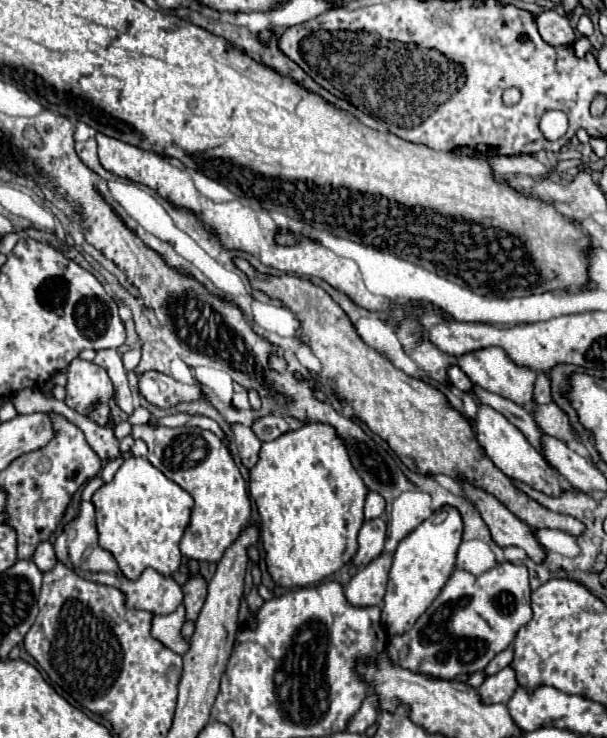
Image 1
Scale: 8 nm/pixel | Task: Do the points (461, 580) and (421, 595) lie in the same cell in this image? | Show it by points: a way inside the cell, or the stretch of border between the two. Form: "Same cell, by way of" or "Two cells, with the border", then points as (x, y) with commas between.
Two cells, with the border (388, 637), (402, 636), (410, 631), (414, 623), (420, 618), (420, 615), (438, 597), (440, 591), (442, 591), (455, 570)

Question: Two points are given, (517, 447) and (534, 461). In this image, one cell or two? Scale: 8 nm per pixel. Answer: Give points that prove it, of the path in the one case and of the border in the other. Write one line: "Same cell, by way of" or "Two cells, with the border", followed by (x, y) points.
Same cell, by way of (525, 455)

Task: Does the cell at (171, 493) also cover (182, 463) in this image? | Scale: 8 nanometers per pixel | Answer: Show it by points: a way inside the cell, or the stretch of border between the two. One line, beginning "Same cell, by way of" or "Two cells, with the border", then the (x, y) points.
Two cells, with the border (147, 458), (156, 469), (160, 469), (168, 479), (177, 483), (192, 496), (194, 506), (192, 507), (190, 525), (188, 525), (186, 530)

